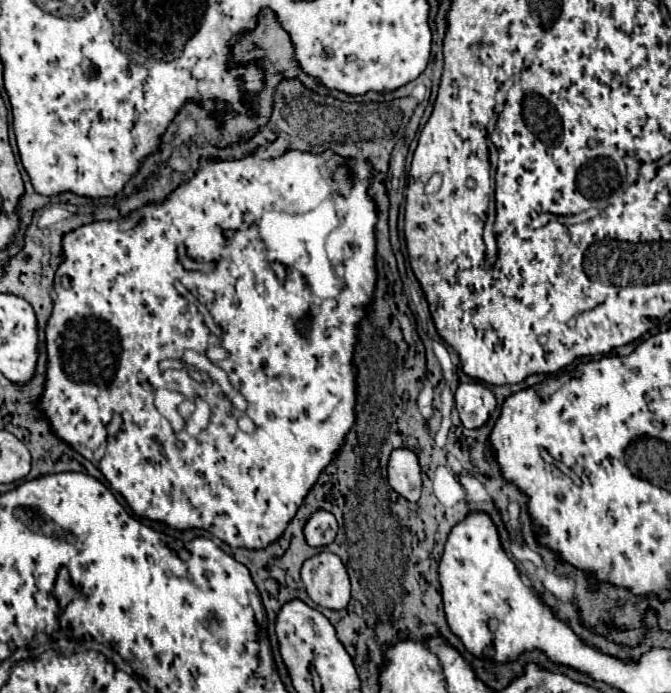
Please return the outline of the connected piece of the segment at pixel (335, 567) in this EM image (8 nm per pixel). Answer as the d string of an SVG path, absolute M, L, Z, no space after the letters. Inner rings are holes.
M321 551L307 559L301 567L301 579L313 603L327 609L347 607L351 593L349 575L335 553Z

